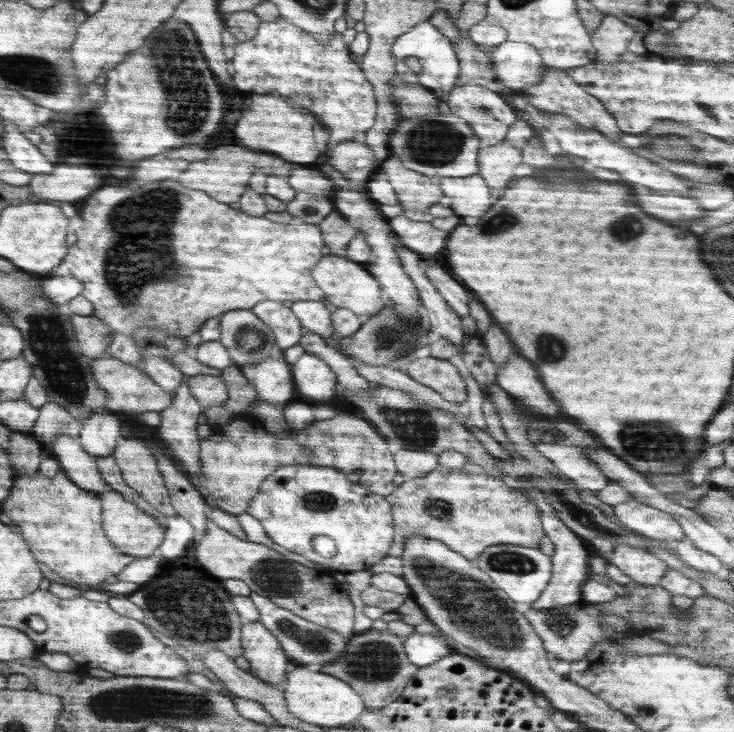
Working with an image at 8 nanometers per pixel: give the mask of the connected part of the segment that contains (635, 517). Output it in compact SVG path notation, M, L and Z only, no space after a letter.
M634 497L613 507L622 524L646 537L675 542L685 534L673 514L638 502Z

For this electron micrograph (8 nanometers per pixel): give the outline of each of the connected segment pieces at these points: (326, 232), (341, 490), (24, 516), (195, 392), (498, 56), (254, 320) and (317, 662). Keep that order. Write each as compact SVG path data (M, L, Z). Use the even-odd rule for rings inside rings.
M330 212L320 224L320 232L326 246L326 253L347 258L347 248L359 232L340 212Z
M292 464L281 466L264 479L246 512L260 520L276 544L323 565L326 571L347 574L369 570L389 555L394 540L391 508L384 496L351 482L342 471L327 466ZM316 536L334 538L338 548L334 558L320 558L314 552L312 540Z
M62 471L52 478L38 472L32 476L16 477L9 497L3 502L1 512L12 519L12 527L24 535L36 560L39 560L47 572L75 586L84 588L88 585L95 589L109 576L118 574L137 559L135 556L122 553L106 536L101 521L100 498L100 494L94 494L74 484Z
M196 375L186 379L192 396L199 400L202 409L222 406L228 398L228 389L219 376Z
M504 41L496 50L489 50L496 81L507 89L521 91L542 80L543 58L537 48L520 42Z
M236 309L223 312L220 319L219 341L228 349L228 354L239 368L244 365L255 365L268 357L283 358L283 349L276 346L273 332L251 310Z
M251 592L249 597L260 613L260 622L278 640L281 650L284 651L285 656L290 660L298 662L300 666L319 671L324 664L332 664L332 662L336 662L344 654L350 639L344 639L342 634L338 634L332 631L332 629L318 626L318 623L310 622L290 612L288 609L280 608L258 593Z

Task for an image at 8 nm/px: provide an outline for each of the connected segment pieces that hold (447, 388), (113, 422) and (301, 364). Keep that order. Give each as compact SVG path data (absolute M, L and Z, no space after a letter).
M420 357L411 362L406 371L410 378L416 379L441 394L448 402L464 402L468 390L457 367L449 360L434 357Z
M106 409L94 411L83 421L79 435L82 448L95 457L110 456L113 448L123 439L120 429L122 423L115 413Z
M304 353L291 364L295 390L300 398L328 402L332 396L341 396L337 376L324 360L312 353Z

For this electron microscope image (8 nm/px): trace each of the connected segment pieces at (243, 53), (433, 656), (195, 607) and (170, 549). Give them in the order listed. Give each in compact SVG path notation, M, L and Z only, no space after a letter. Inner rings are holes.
M278 17L272 22L262 21L254 38L240 41L235 47L234 84L238 90L254 90L258 94L276 94L288 96L296 106L306 108L316 114L324 127L328 126L330 142L344 142L356 138L356 134L366 132L374 124L376 118L376 100L372 94L372 84L366 80L361 63L352 58L348 43L340 33L334 33L332 40L319 43L308 32L289 23L284 17Z
M412 633L408 640L403 644L405 654L410 662L418 668L435 664L452 652L445 642L432 634Z
M165 567L159 576L149 580L146 584L140 586L137 591L130 593L126 597L144 611L145 624L158 632L158 634L166 636L168 640L172 640L174 644L182 646L182 648L188 651L188 654L191 653L200 659L204 652L212 651L224 652L232 660L243 656L241 646L241 627L243 622L234 608L231 594L224 588L219 579L204 573L203 570L198 572L183 569L168 572L168 569Z
M178 514L167 517L166 524L165 535L159 548L169 564L184 556L188 542L196 538L197 532L186 517Z

